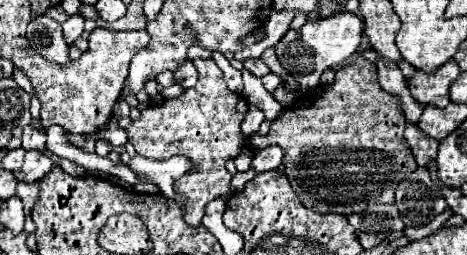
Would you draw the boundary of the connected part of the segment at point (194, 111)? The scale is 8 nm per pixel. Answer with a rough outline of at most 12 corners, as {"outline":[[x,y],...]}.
{"outline":[[214,59],[196,87],[148,105],[126,133],[142,157],[184,155],[184,221],[232,192],[248,103]]}

